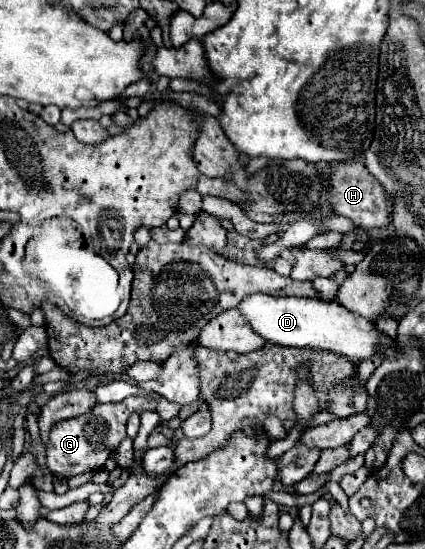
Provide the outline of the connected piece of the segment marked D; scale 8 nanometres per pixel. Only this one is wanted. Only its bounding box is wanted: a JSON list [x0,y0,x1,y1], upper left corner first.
[237,294,399,360]

